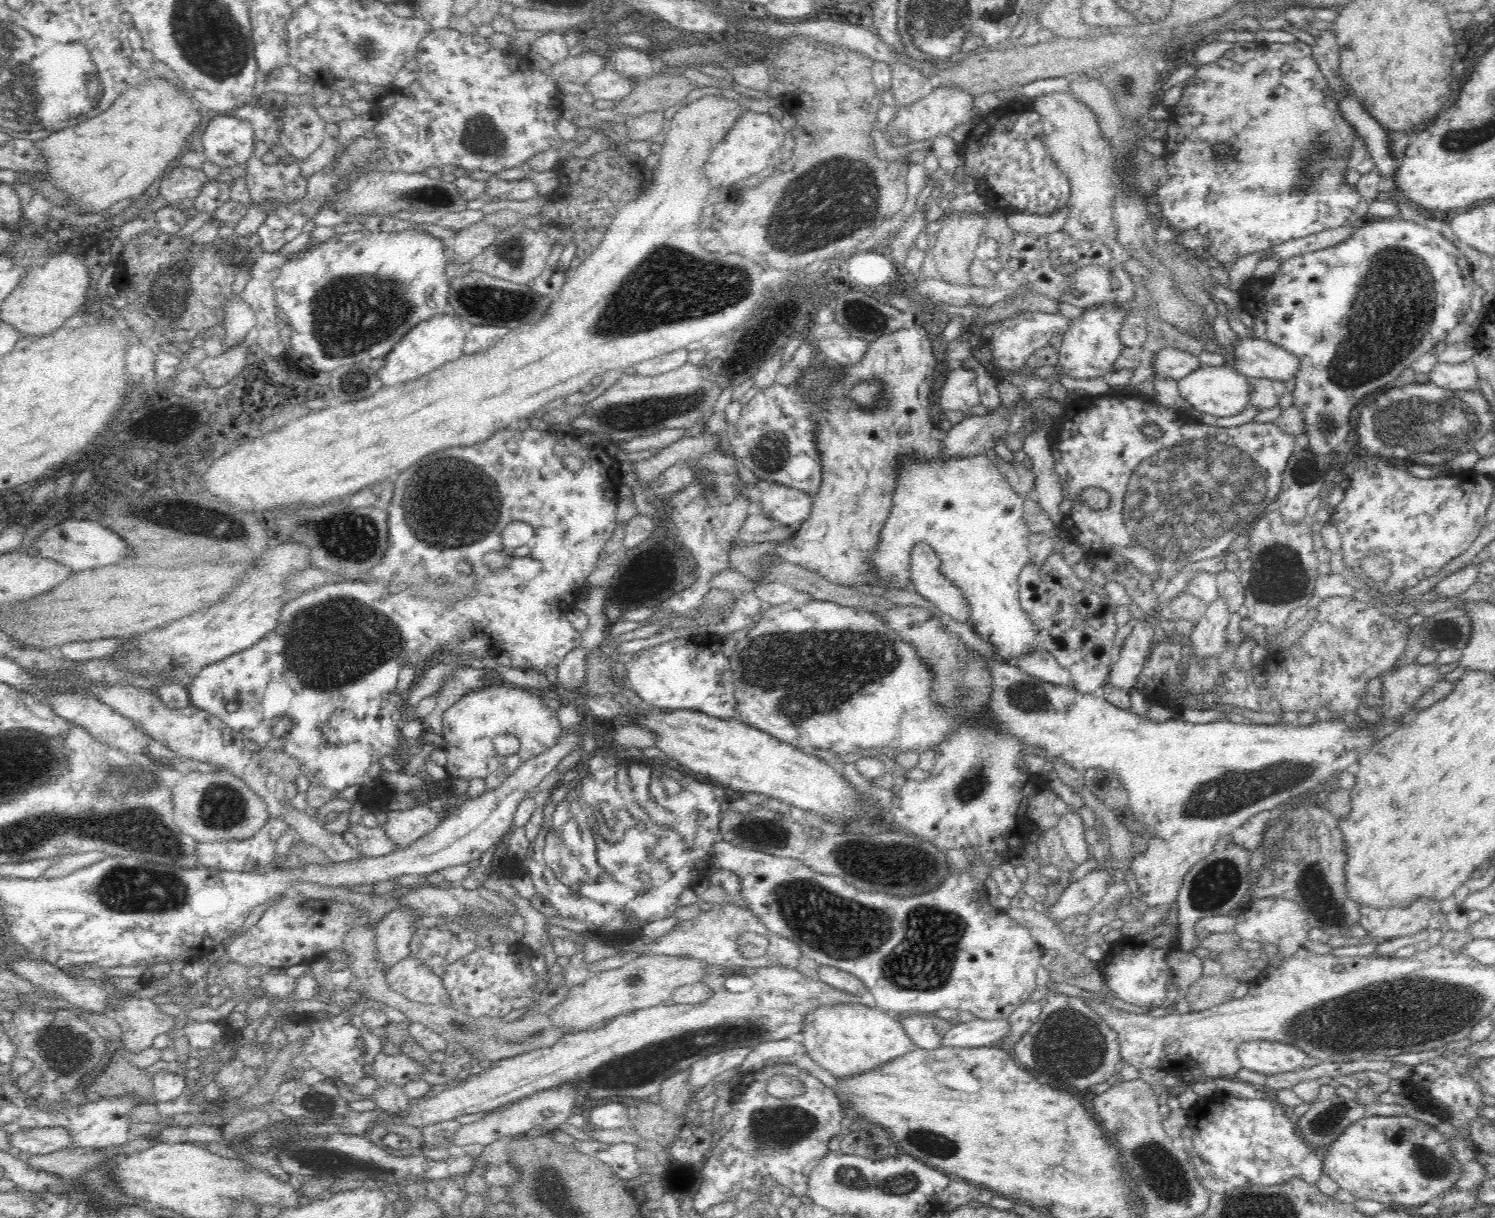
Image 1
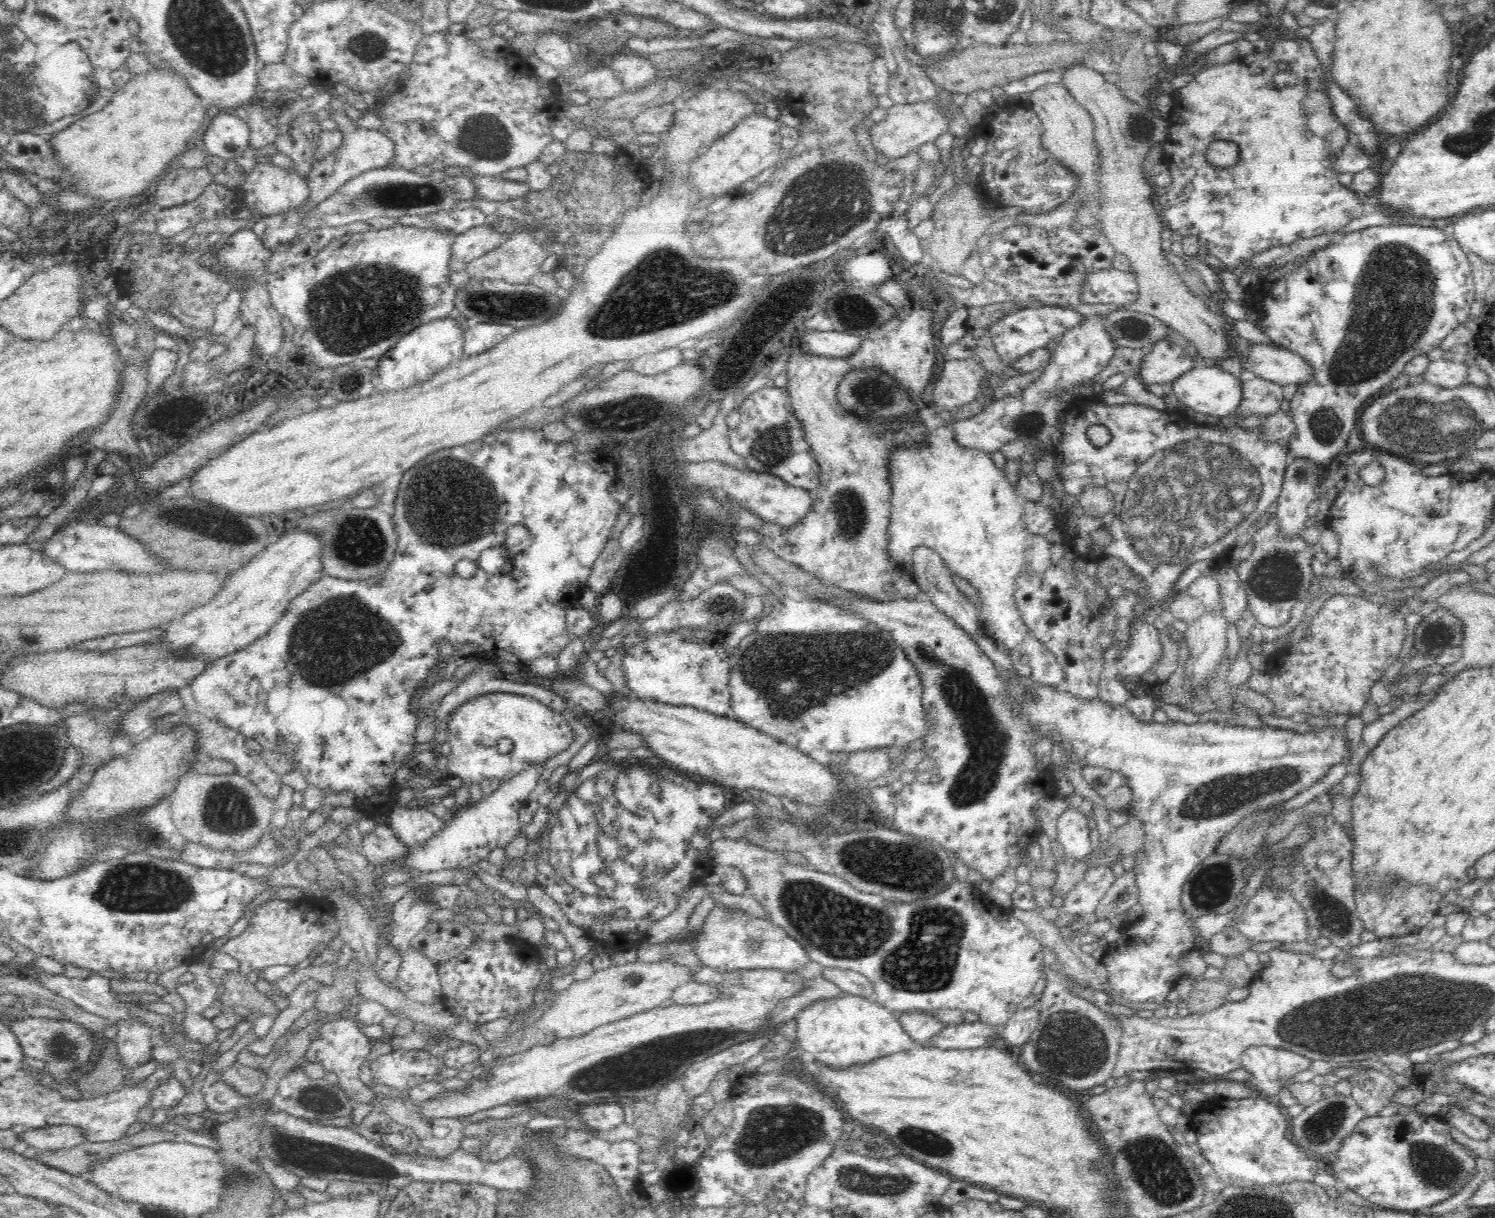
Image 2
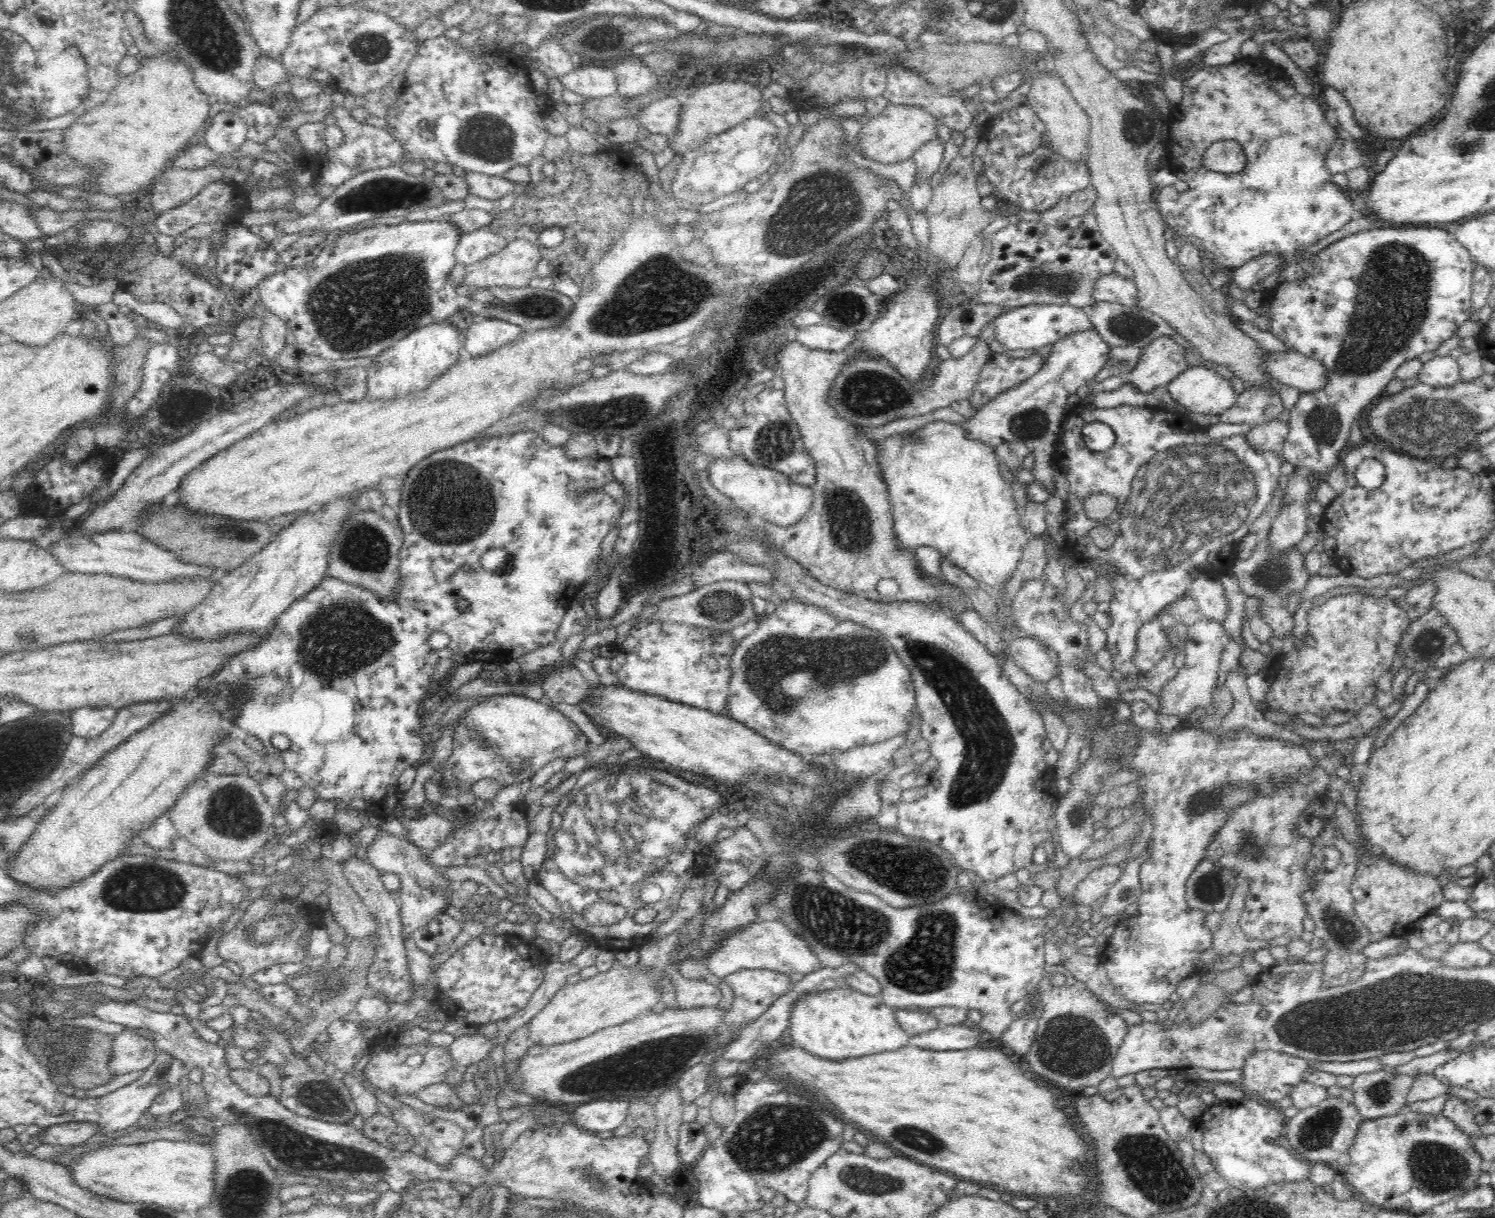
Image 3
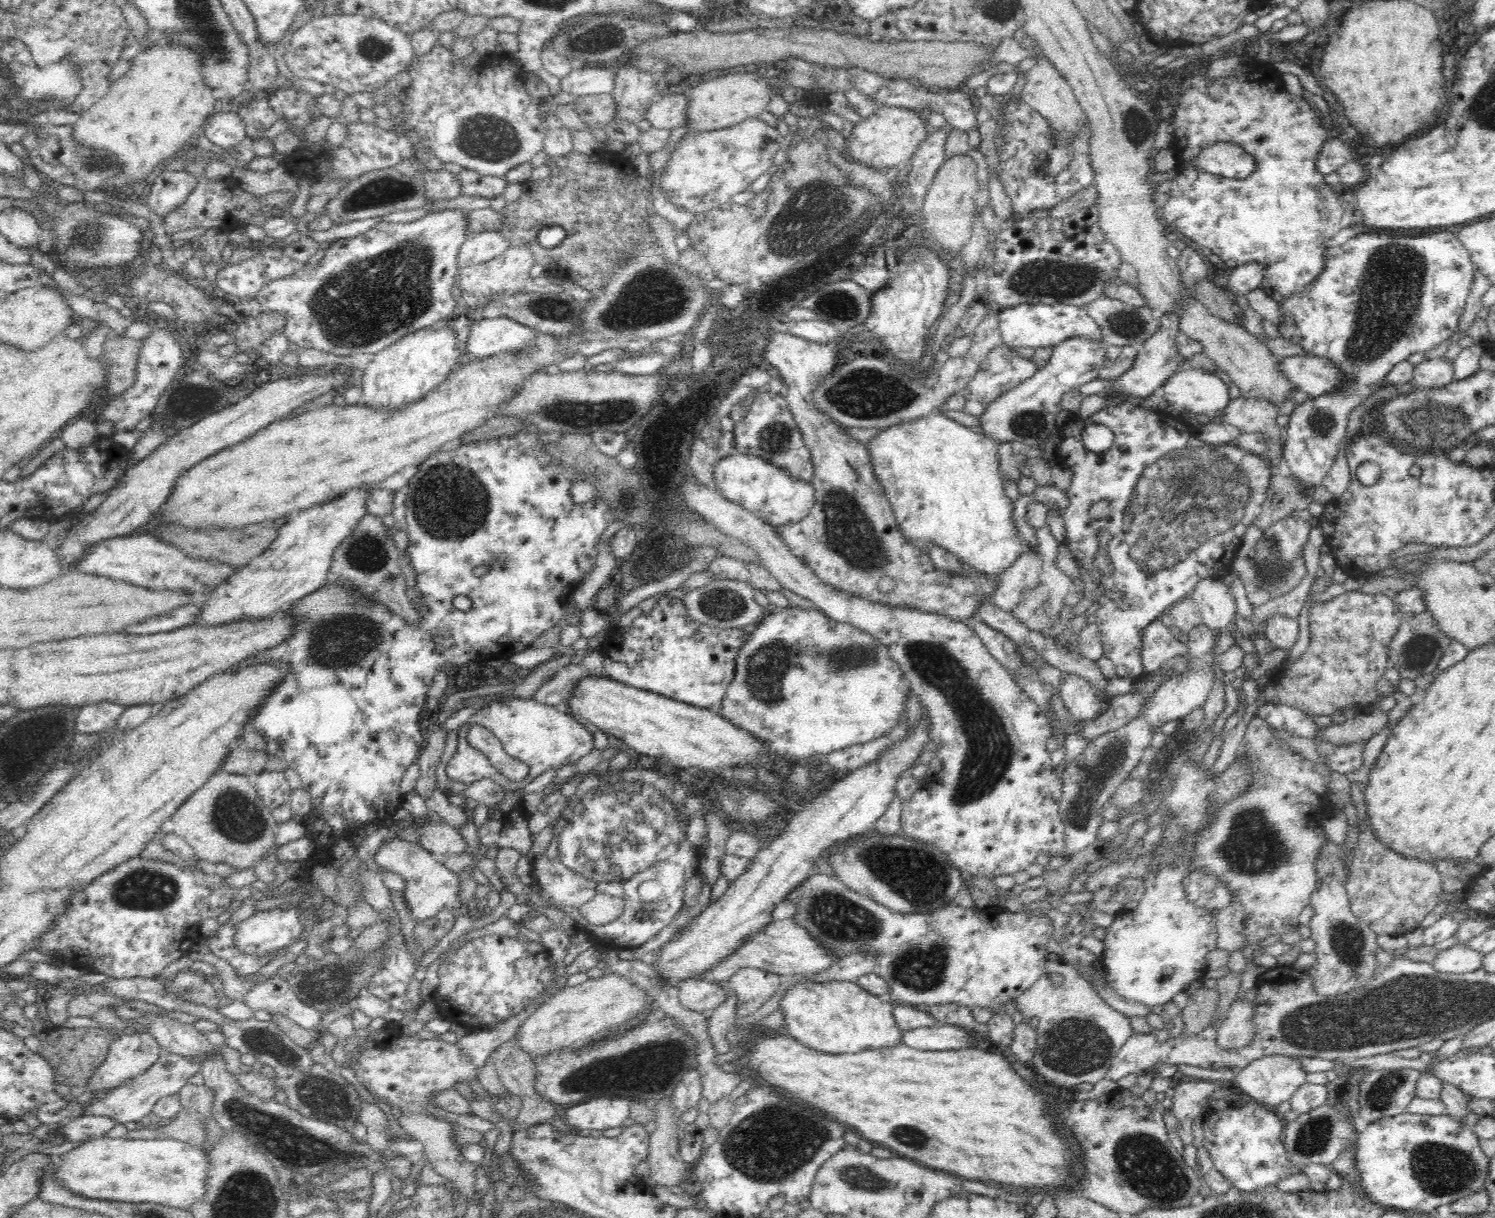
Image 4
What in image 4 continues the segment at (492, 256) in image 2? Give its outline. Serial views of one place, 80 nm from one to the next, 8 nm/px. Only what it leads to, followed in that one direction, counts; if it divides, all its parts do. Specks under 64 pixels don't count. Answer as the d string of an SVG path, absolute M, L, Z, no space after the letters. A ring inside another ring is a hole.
M510 245L500 256L487 260L480 265L463 266L459 272L461 290L481 298L498 293L515 293L530 286L530 270L534 266L534 253L530 247Z

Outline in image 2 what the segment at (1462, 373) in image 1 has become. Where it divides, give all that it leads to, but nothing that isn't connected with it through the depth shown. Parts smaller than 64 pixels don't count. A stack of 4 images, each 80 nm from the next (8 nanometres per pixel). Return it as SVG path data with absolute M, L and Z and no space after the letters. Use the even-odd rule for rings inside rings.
M1440 358L1428 364L1423 374L1425 382L1436 387L1458 388L1468 385L1468 365L1460 362L1450 362Z

